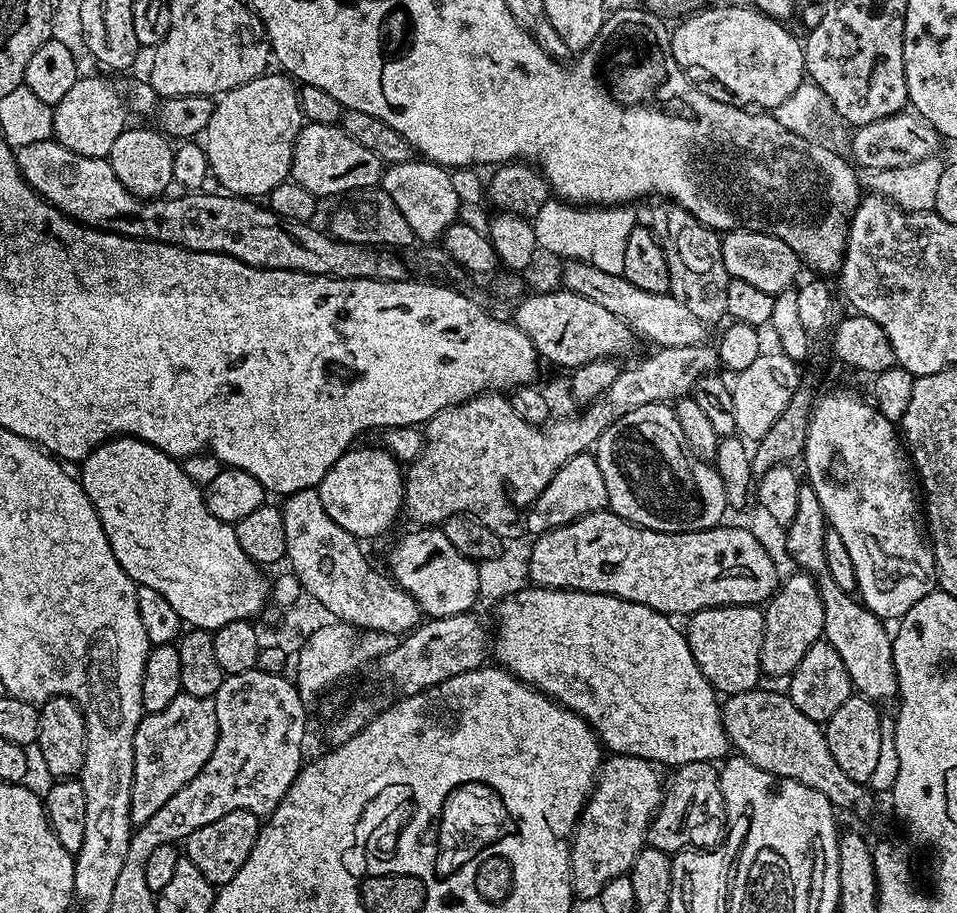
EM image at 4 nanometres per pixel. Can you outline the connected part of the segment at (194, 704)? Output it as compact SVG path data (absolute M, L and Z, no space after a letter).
M176 696L166 710L147 713L140 720L138 730L134 734L134 776L132 778L132 805L130 814L132 815L133 825L139 826L150 822L154 815L165 802L170 802L202 766L210 758L210 754L216 745L218 738L218 718L216 717L216 701L213 697L198 698L197 696Z

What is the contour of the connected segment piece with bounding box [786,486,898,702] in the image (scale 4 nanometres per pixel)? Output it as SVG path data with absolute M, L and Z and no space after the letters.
M801 487L798 494L798 514L794 514L794 522L787 525L786 546L789 556L799 571L807 572L815 578L820 588L822 610L824 611L824 634L834 650L838 650L842 658L842 666L846 666L846 674L850 674L852 687L859 695L873 702L888 700L897 695L896 671L892 657L892 636L887 632L885 621L875 616L869 608L865 608L859 599L843 592L826 573L826 550L824 549L824 533L826 521L822 502L818 502L818 494L810 487Z

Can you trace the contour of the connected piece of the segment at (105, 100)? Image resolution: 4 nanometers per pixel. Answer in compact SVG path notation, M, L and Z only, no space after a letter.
M96 76L77 77L69 93L61 98L53 107L54 126L53 137L83 157L98 157L105 159L114 146L118 134L124 131L128 119L128 111L123 95L115 86L104 78Z

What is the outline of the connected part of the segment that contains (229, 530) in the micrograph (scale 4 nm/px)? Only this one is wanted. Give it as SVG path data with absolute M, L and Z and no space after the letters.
M117 436L99 444L93 452L79 465L78 479L84 493L93 498L92 505L98 513L105 511L99 496L124 496L128 504L136 504L140 496L148 504L156 503L151 508L144 504L140 512L124 512L116 520L116 536L110 539L110 550L119 553L123 548L132 559L130 568L133 573L140 572L147 566L152 587L174 606L181 617L188 612L196 612L195 627L204 628L208 632L226 626L226 622L235 620L252 620L270 600L270 580L263 576L261 565L256 564L242 550L238 542L238 534L231 523L224 523L210 514L204 501L201 485L195 484L186 473L183 463L175 456L168 456L137 436Z

